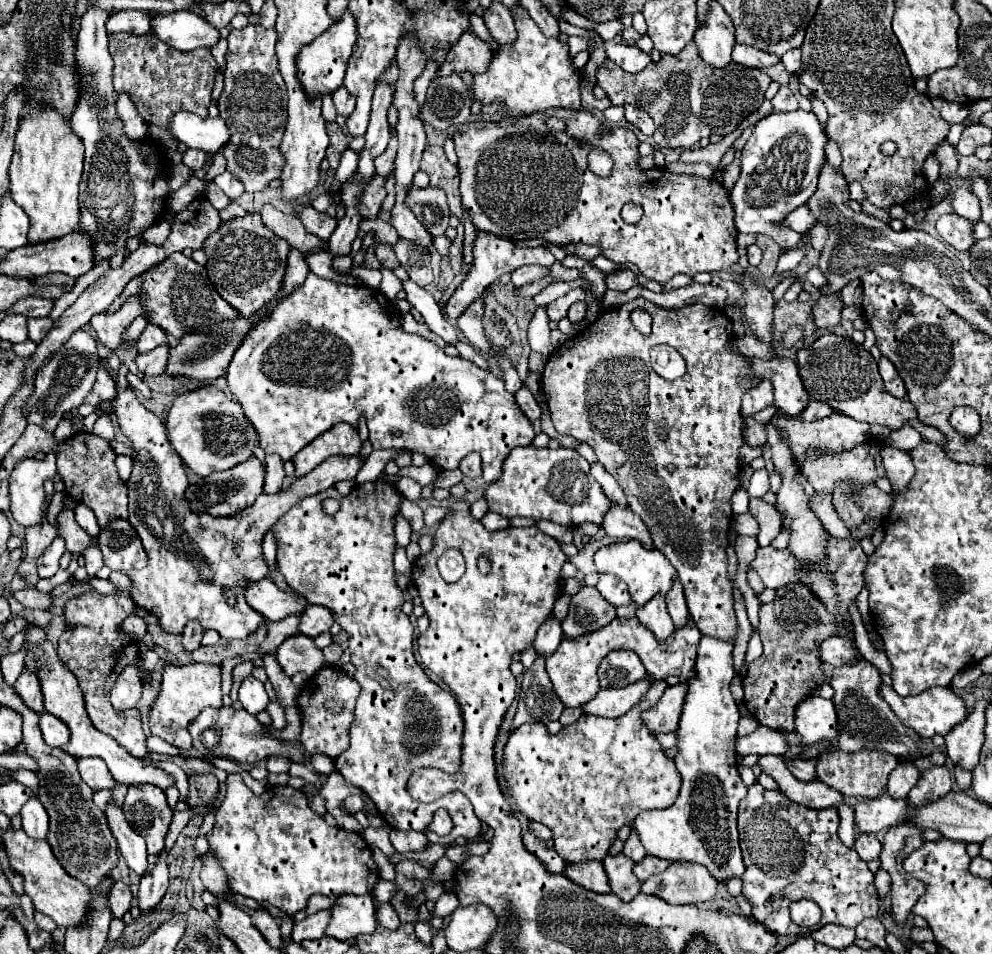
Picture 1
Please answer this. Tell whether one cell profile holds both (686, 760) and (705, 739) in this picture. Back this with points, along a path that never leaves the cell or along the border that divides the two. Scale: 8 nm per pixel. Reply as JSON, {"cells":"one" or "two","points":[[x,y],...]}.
{"cells":"one","points":[[693,748]]}

